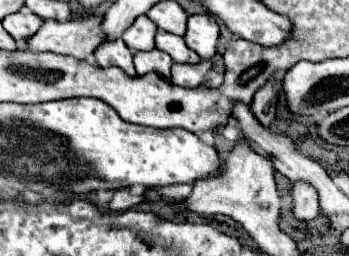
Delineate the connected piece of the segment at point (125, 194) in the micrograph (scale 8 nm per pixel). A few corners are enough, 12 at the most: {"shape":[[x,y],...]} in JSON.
{"shape":[[118,189],[108,209],[128,211],[142,201],[142,195],[132,195],[130,189]]}

